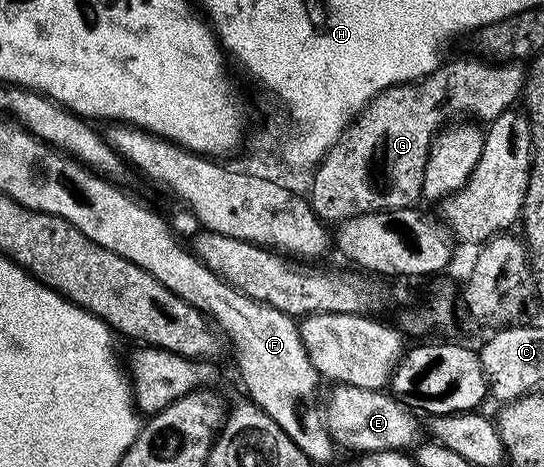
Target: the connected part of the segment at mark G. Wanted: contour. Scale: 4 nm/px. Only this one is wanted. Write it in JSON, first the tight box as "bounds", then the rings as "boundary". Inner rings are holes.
{"bounds":[308,57,524,224],"boundary":[[[481,57],[475,58],[458,58],[455,62],[449,60],[443,61],[437,70],[434,70],[426,78],[420,78],[417,82],[402,82],[399,86],[389,86],[384,92],[377,94],[370,103],[368,103],[361,112],[346,127],[345,134],[339,138],[337,144],[326,154],[326,157],[318,163],[313,171],[314,183],[310,186],[310,194],[308,193],[308,201],[310,207],[316,212],[316,216],[321,218],[327,224],[337,224],[356,217],[357,214],[371,214],[372,212],[380,212],[381,210],[408,210],[415,205],[414,201],[422,198],[422,185],[424,184],[424,168],[428,164],[428,156],[430,155],[430,145],[434,143],[434,136],[439,130],[443,129],[447,124],[453,123],[455,120],[477,120],[482,124],[493,122],[496,116],[500,116],[505,110],[511,109],[515,105],[514,102],[519,101],[520,95],[524,90],[524,70],[517,62],[503,62],[495,64],[490,60],[483,60]]]}

